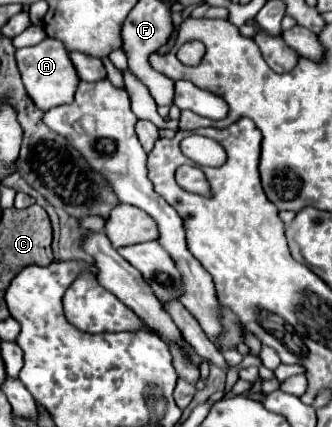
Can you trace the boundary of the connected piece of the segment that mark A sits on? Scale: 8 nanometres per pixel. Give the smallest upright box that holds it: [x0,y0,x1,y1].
[16,37,80,111]

